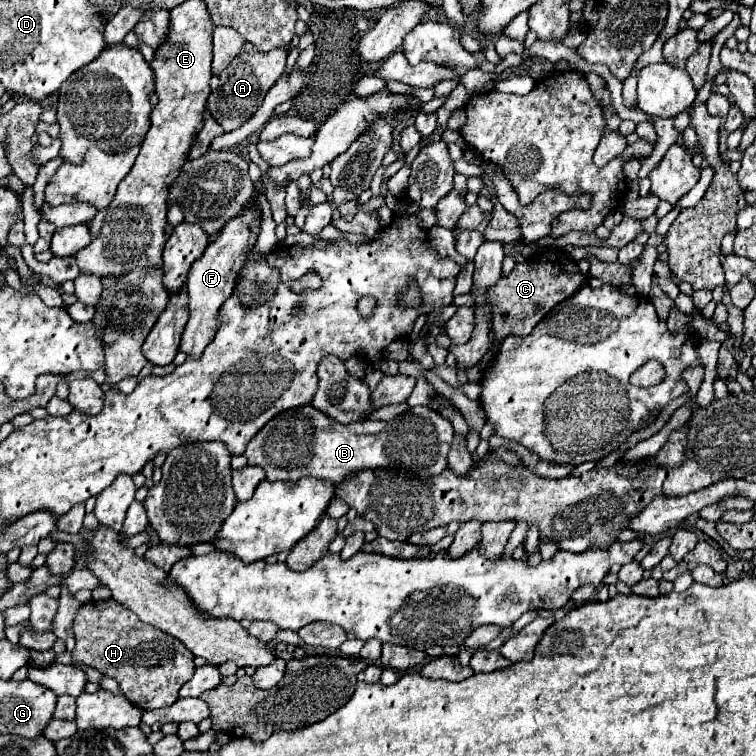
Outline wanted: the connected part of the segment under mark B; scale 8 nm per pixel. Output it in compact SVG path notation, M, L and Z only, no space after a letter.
M300 406L282 412L280 416L274 416L268 424L264 424L264 428L250 440L244 454L248 456L248 464L256 464L264 468L268 480L296 482L302 476L312 476L312 478L330 480L334 486L340 486L348 476L362 470L376 470L376 468L404 468L414 472L416 476L436 476L444 468L448 468L446 456L452 440L454 440L452 424L426 406L414 406L390 422L366 420L366 422L352 422L352 424L340 424L312 406Z

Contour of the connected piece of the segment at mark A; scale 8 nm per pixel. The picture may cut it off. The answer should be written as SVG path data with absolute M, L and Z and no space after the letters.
M276 48L270 52L242 52L228 64L228 68L220 74L220 86L208 96L208 110L226 132L242 126L244 120L248 120L256 112L268 88L272 88L272 84L282 76L286 68L286 58L288 50Z

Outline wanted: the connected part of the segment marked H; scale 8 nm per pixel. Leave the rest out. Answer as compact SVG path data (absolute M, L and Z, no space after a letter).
M116 600L82 604L74 618L76 646L72 658L76 664L86 664L114 678L126 698L142 710L164 708L178 700L178 690L192 678L194 656L180 640L144 624L134 612Z

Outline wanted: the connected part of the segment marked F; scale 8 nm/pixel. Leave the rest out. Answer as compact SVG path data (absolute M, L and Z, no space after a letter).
M252 208L244 210L240 216L232 218L208 244L208 248L204 250L204 254L192 264L188 278L186 278L186 288L188 288L188 310L190 310L190 320L184 328L182 334L182 342L180 348L186 354L192 356L200 356L202 350L210 344L210 340L214 338L214 332L218 328L218 310L222 306L222 302L232 294L240 268L244 264L244 258L248 254L248 250L256 244L256 238L260 234L260 226L262 226L262 214L252 212Z

